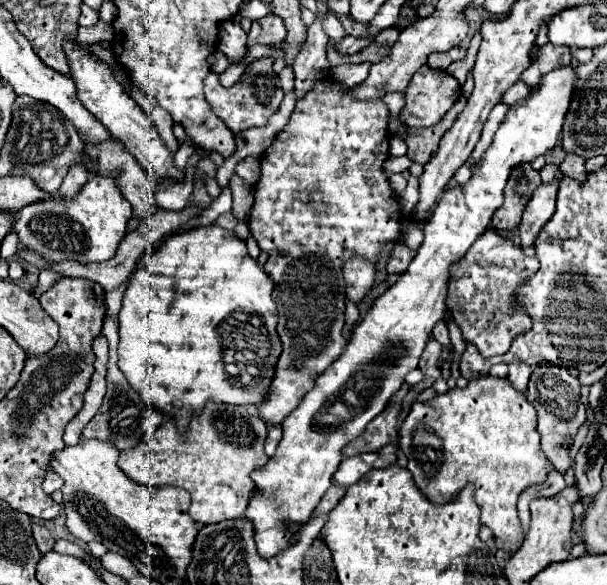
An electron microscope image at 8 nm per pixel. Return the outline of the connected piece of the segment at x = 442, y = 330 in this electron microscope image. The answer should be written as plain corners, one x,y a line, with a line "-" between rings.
444,320
436,324
436,328
432,330
432,336
434,336
434,338
436,338
436,340
442,344
442,346
446,346
446,348
450,346
450,338
448,338
448,326
444,324

